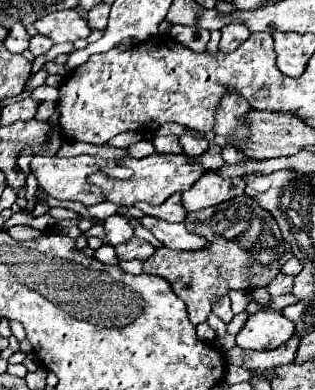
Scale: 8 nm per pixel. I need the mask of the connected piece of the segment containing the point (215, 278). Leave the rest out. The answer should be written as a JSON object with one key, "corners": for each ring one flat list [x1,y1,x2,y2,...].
{"corners":[[241,194,239,198,233,198,231,202,223,202,223,204,213,206,213,208,203,208,199,212,189,212,187,218,185,218,185,226,187,226,187,230,197,232,199,236,207,238,209,244,203,250,191,250,191,252,169,250,165,246,159,246,157,252,149,260,145,260,143,272,163,276,173,286,175,294,187,304,187,312,189,312,189,318,191,318,193,324,207,322,207,316,211,314,213,302,217,302,217,298,221,298,221,296,227,296,231,290,251,292,255,288,267,286,281,272,281,266,293,256,291,246,283,240,281,230,279,230,275,218,271,216,271,212,263,210,247,194]]}

